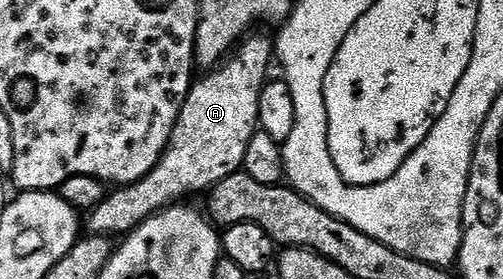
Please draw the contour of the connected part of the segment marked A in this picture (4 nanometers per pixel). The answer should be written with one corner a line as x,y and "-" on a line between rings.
256,34
246,37
220,66
194,81
159,164
137,182
110,189
104,200
88,211
92,233
128,236
153,214
188,199
188,194
218,186
244,167
247,148
259,129
261,89
270,77
269,65
275,62
274,39

